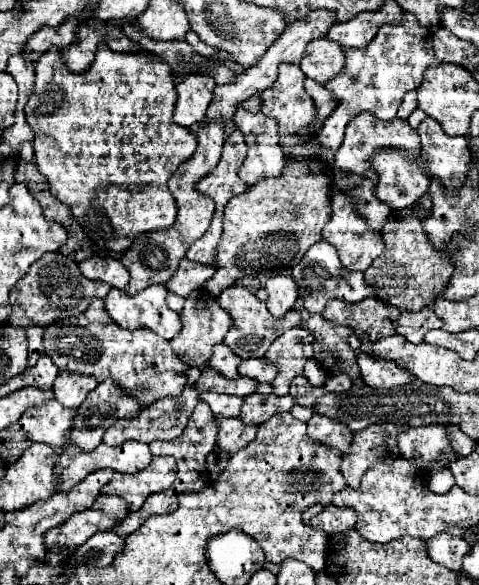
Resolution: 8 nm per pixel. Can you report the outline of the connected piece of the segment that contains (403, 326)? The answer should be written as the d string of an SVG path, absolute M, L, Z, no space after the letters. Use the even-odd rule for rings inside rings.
M423 308L421 312L401 312L395 328L397 328L397 334L405 336L413 344L419 344L423 342L425 332L441 326L443 322L435 316L435 312L431 308Z

